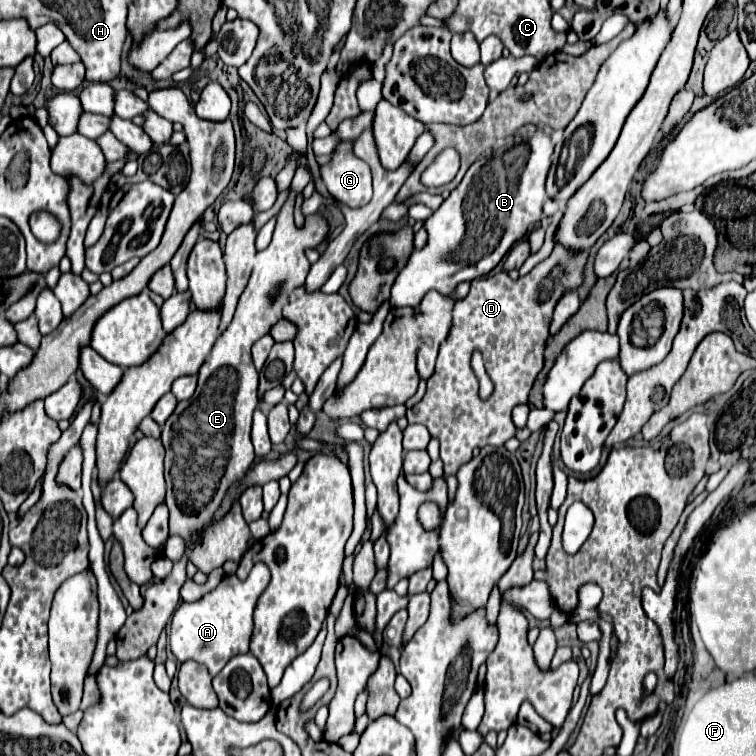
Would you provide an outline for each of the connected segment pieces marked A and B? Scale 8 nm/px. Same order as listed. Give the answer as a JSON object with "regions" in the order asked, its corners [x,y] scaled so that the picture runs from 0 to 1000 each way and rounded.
{"regions":[[[[343,743],[336,747],[331,762],[325,767],[315,767],[312,759],[299,759],[294,770],[275,786],[270,786],[259,796],[241,796],[233,810],[225,817],[225,839],[222,852],[233,873],[249,876],[257,873],[262,878],[270,878],[280,894],[286,894],[304,870],[328,862],[331,839],[336,831],[333,812],[339,804],[339,796],[349,778],[354,775],[357,757]]],[[[709,172],[701,183],[690,183],[667,201],[651,201],[646,209],[635,209],[632,214],[627,214],[627,220],[616,228],[611,241],[595,254],[595,259],[585,267],[585,272],[561,294],[561,302],[566,307],[566,320],[558,331],[545,333],[540,349],[524,365],[524,373],[519,376],[516,386],[516,402],[550,407],[566,384],[595,389],[603,381],[603,376],[622,373],[627,368],[646,362],[667,341],[667,336],[677,328],[677,323],[685,320],[690,312],[696,312],[701,302],[706,302],[709,294],[714,291],[717,267],[722,262],[720,243],[725,222],[730,217],[730,201],[733,201],[733,188],[728,177],[722,177],[720,172]]]]}

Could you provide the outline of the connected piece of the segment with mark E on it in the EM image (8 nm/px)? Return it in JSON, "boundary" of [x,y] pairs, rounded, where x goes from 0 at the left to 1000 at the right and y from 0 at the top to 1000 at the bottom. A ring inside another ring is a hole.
{"boundary":[[[394,222],[384,243],[381,265],[368,283],[360,320],[349,333],[339,336],[339,349],[328,378],[317,392],[310,423],[302,437],[288,444],[275,476],[267,481],[254,529],[238,529],[228,550],[213,563],[212,582],[220,599],[217,630],[224,708],[238,706],[249,717],[254,701],[275,701],[270,704],[270,714],[251,730],[251,743],[270,759],[291,751],[299,741],[317,743],[328,728],[331,701],[315,664],[288,693],[280,693],[280,687],[304,640],[317,635],[336,611],[331,563],[333,545],[341,537],[341,492],[333,481],[331,460],[373,421],[373,405],[381,399],[378,384],[402,376],[410,357],[402,328],[418,328],[434,312],[434,296],[421,283],[407,286],[402,302],[389,299],[389,267],[407,241],[407,225]]]}

